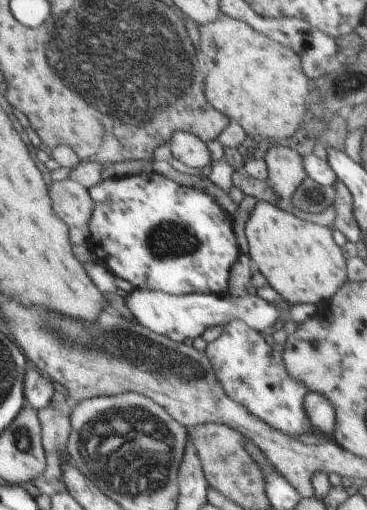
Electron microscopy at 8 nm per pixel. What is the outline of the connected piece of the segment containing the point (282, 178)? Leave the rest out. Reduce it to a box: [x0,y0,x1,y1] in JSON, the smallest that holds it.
[265,146,307,199]

